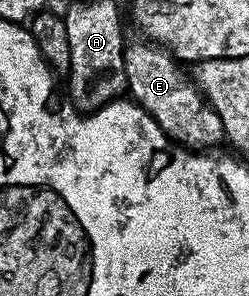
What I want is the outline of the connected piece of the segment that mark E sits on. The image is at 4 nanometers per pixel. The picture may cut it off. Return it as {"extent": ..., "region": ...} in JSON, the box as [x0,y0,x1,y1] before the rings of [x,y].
{"extent":[125,41,225,148],"region":[[[148,41],[140,42],[130,42],[125,49],[128,94],[132,102],[140,105],[159,125],[159,129],[163,129],[169,139],[182,147],[216,148],[213,146],[225,139],[223,121],[219,121],[219,113],[215,113],[213,106],[205,100],[196,82],[187,74],[186,68],[165,48]]]}

